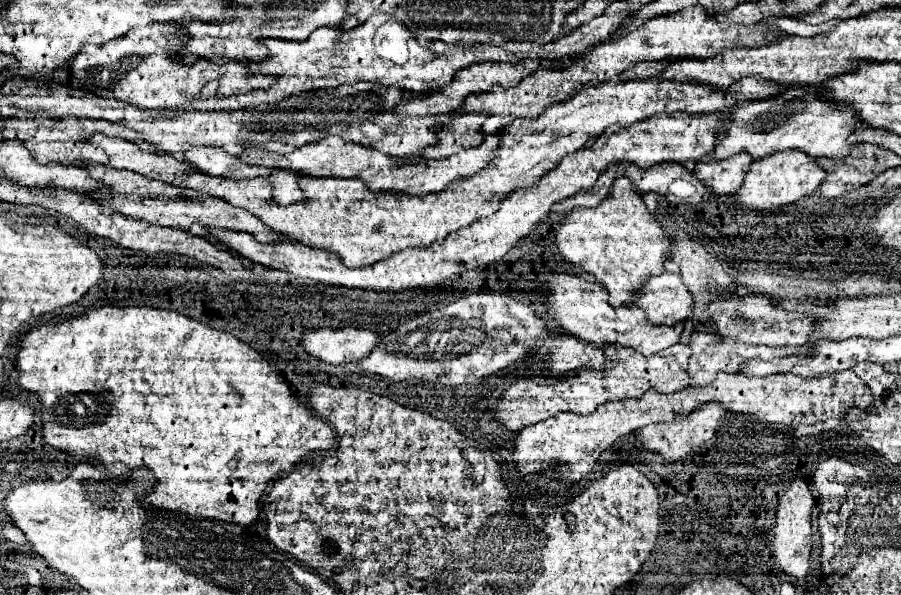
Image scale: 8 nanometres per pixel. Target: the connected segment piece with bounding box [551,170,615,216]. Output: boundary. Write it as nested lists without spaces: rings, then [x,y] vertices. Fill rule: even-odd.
[[[607,170],[605,174],[599,176],[599,180],[595,182],[595,186],[593,186],[591,190],[579,192],[577,196],[571,196],[571,198],[567,198],[567,200],[555,204],[555,206],[551,208],[551,216],[561,216],[563,212],[567,214],[569,210],[579,208],[579,206],[597,206],[597,204],[609,194],[609,188],[611,188],[613,180],[615,180],[615,178],[613,178],[611,172]]]

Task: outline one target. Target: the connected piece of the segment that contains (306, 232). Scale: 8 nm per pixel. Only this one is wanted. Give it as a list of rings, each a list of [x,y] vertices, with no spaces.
[[[757,76],[743,78],[725,91],[709,88],[707,84],[657,78],[621,82],[615,86],[587,86],[573,98],[549,106],[535,120],[517,118],[515,122],[511,122],[503,130],[501,150],[493,158],[493,162],[489,162],[481,172],[477,172],[477,176],[471,176],[467,180],[461,180],[459,184],[445,188],[443,192],[427,196],[405,196],[395,192],[381,192],[381,196],[375,196],[375,192],[369,192],[365,180],[305,176],[299,182],[301,190],[305,192],[305,204],[299,202],[291,206],[277,206],[271,202],[271,188],[269,182],[263,178],[231,180],[225,176],[211,176],[195,170],[185,160],[175,160],[173,154],[141,150],[135,142],[123,138],[109,138],[99,132],[93,134],[89,142],[95,148],[105,150],[111,168],[131,170],[171,186],[191,188],[209,196],[223,198],[233,206],[249,210],[251,214],[261,218],[269,228],[283,232],[285,236],[291,236],[297,242],[339,254],[347,268],[365,268],[407,248],[429,248],[433,242],[443,240],[449,232],[457,232],[459,228],[469,226],[475,218],[489,216],[497,208],[497,200],[501,196],[507,196],[517,188],[533,186],[537,178],[543,176],[547,170],[555,168],[565,154],[573,154],[591,136],[599,136],[611,124],[629,126],[663,112],[725,112],[729,111],[735,102],[771,98],[781,94],[785,88],[787,86],[765,82]]]

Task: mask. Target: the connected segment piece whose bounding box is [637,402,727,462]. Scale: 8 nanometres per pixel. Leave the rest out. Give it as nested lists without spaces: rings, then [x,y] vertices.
[[[709,402],[709,404],[701,404],[701,408],[695,408],[693,412],[689,412],[689,416],[677,416],[677,420],[673,420],[669,424],[649,424],[649,426],[641,428],[637,432],[637,436],[643,440],[647,450],[661,452],[667,462],[677,462],[677,460],[683,460],[687,454],[693,454],[697,448],[705,446],[715,436],[717,424],[725,414],[727,414],[727,408],[723,404]]]

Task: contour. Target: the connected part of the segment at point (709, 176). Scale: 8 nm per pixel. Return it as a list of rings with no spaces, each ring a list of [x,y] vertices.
[[[739,152],[731,156],[729,160],[707,160],[707,162],[695,162],[689,164],[689,168],[695,172],[695,176],[713,188],[717,194],[733,196],[737,188],[741,188],[741,180],[745,178],[745,172],[749,170],[749,164],[753,158],[749,152]]]

